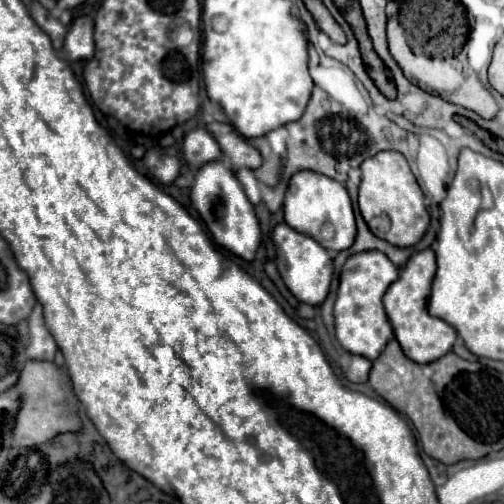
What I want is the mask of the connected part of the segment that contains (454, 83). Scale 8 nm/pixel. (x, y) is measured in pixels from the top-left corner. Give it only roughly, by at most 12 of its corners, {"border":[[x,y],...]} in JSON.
{"border":[[397,16],[387,40],[407,80],[485,120],[499,106],[455,56],[413,54]]}

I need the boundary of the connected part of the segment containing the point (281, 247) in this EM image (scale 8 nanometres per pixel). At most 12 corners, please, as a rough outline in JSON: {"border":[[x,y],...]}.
{"border":[[287,224],[273,230],[275,264],[305,304],[325,300],[333,262]]}

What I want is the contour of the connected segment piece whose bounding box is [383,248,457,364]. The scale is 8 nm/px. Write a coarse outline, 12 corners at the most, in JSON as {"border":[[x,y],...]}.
{"border":[[431,248],[415,252],[383,296],[395,338],[419,364],[447,354],[453,326],[427,314]]}

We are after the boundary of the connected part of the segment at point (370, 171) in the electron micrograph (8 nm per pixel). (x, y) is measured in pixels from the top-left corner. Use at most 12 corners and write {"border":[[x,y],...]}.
{"border":[[401,152],[361,164],[365,222],[391,220],[379,238],[413,246],[429,226],[423,192]]}

